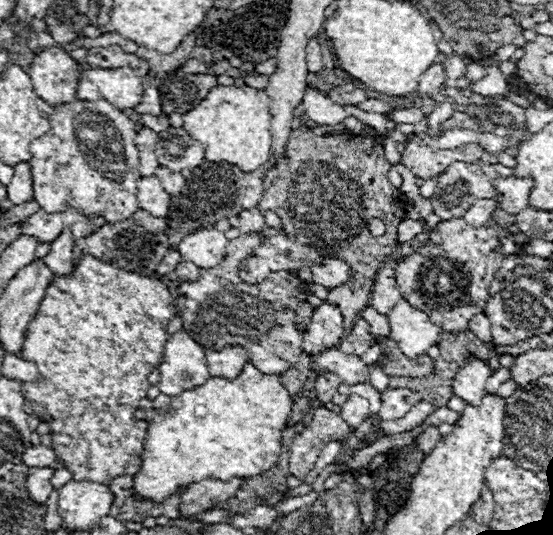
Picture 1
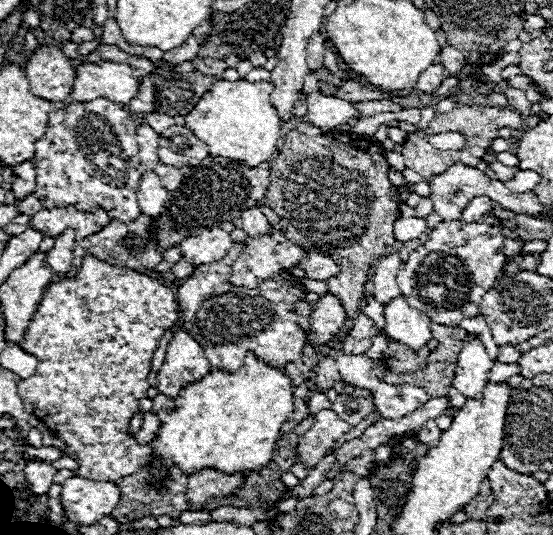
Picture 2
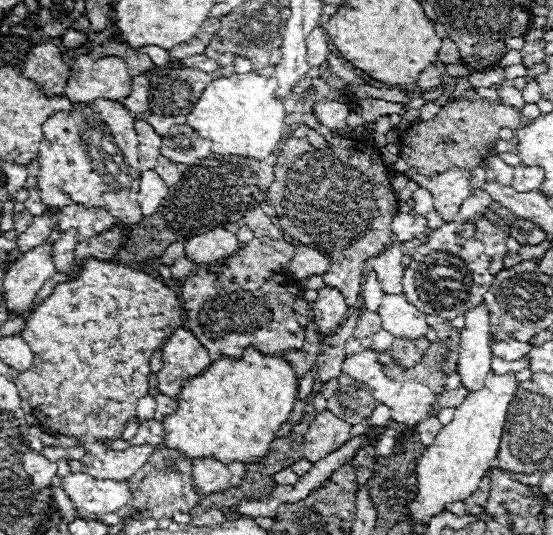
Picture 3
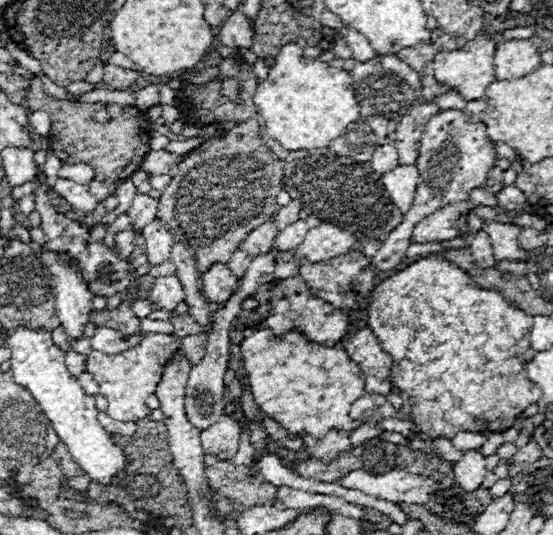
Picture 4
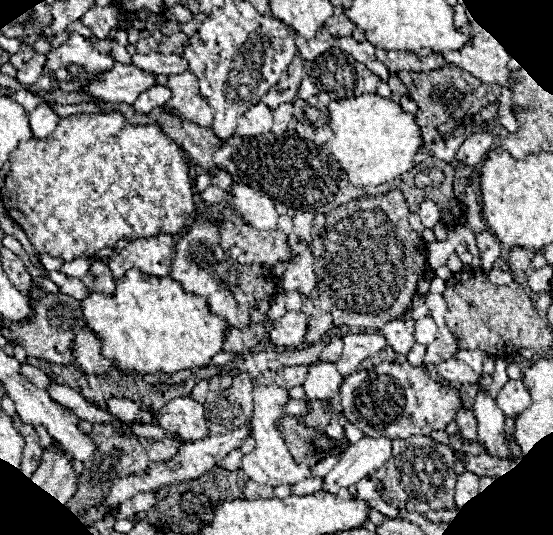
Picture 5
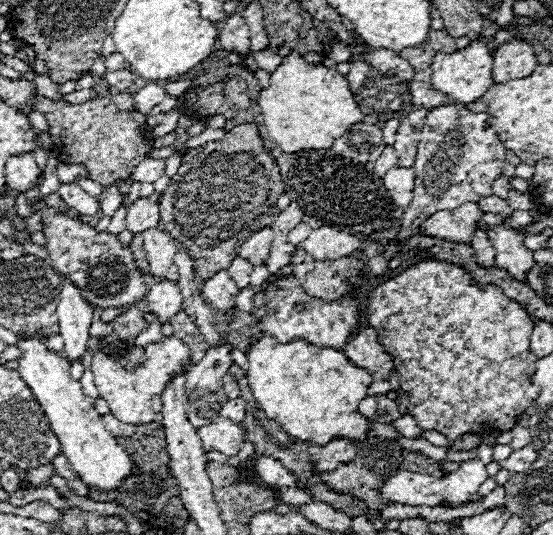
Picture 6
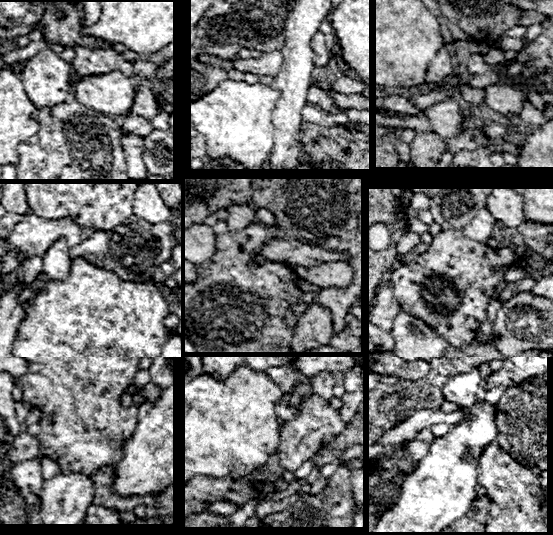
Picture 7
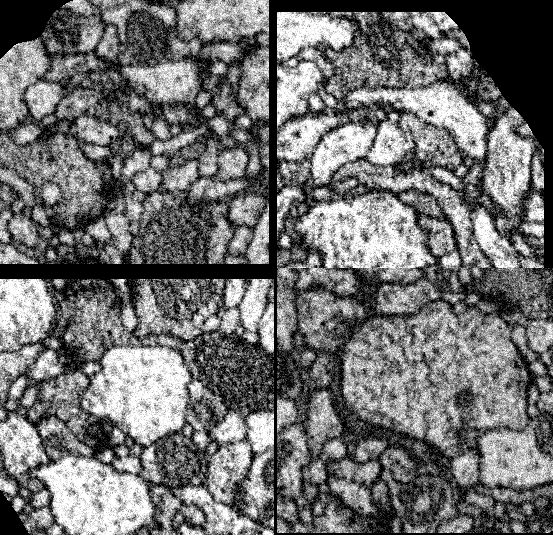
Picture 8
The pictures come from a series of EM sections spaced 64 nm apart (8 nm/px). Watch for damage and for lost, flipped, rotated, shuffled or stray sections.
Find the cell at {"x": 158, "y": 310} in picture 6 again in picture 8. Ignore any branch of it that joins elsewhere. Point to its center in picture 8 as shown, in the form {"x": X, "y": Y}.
{"x": 231, "y": 161}

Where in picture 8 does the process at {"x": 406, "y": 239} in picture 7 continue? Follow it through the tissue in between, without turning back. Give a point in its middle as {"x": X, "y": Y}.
{"x": 148, "y": 182}

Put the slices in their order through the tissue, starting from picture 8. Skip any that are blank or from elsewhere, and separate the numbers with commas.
8, 4, 6, 5, 3, 2, 1, 7

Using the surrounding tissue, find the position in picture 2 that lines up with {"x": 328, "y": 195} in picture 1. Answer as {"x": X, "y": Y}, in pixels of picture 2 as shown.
{"x": 328, "y": 195}

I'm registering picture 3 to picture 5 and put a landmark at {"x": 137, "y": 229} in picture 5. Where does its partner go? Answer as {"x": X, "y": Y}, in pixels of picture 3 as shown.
{"x": 156, "y": 347}

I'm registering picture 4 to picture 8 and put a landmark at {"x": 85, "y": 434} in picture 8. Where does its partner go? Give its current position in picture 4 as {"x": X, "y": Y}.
{"x": 313, "y": 26}

